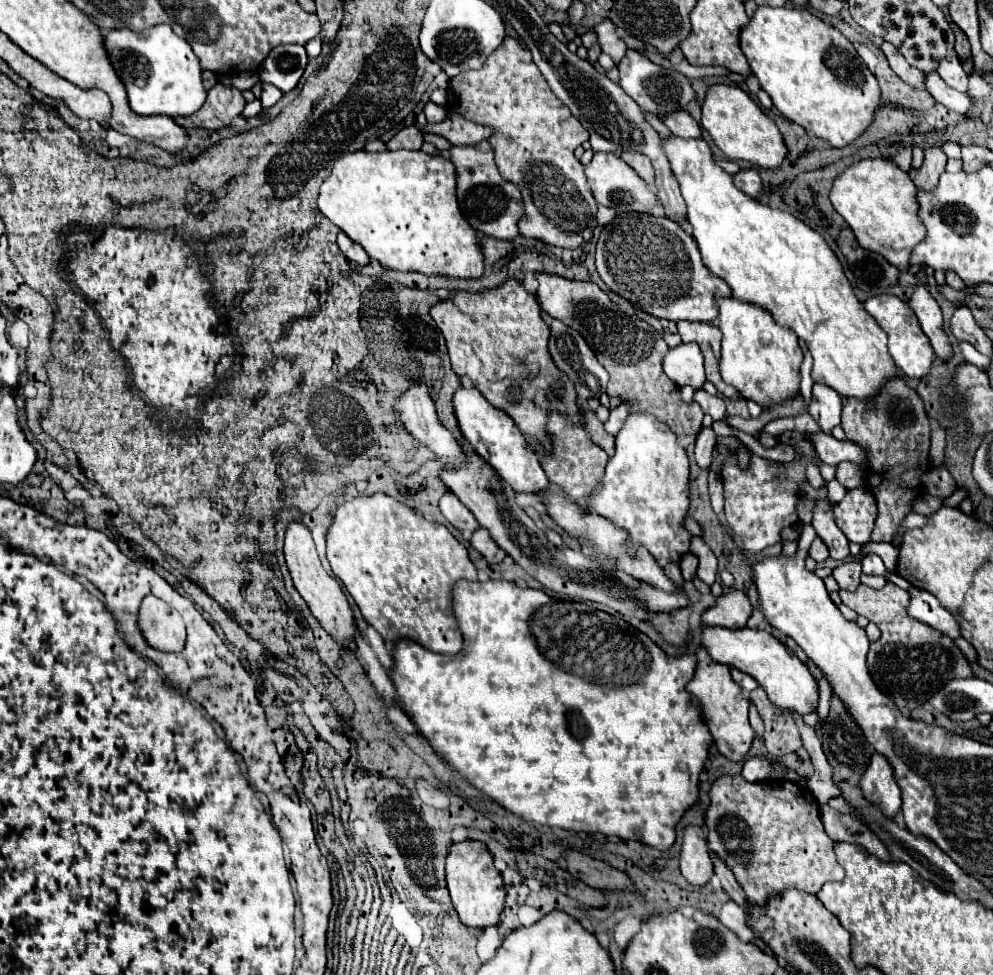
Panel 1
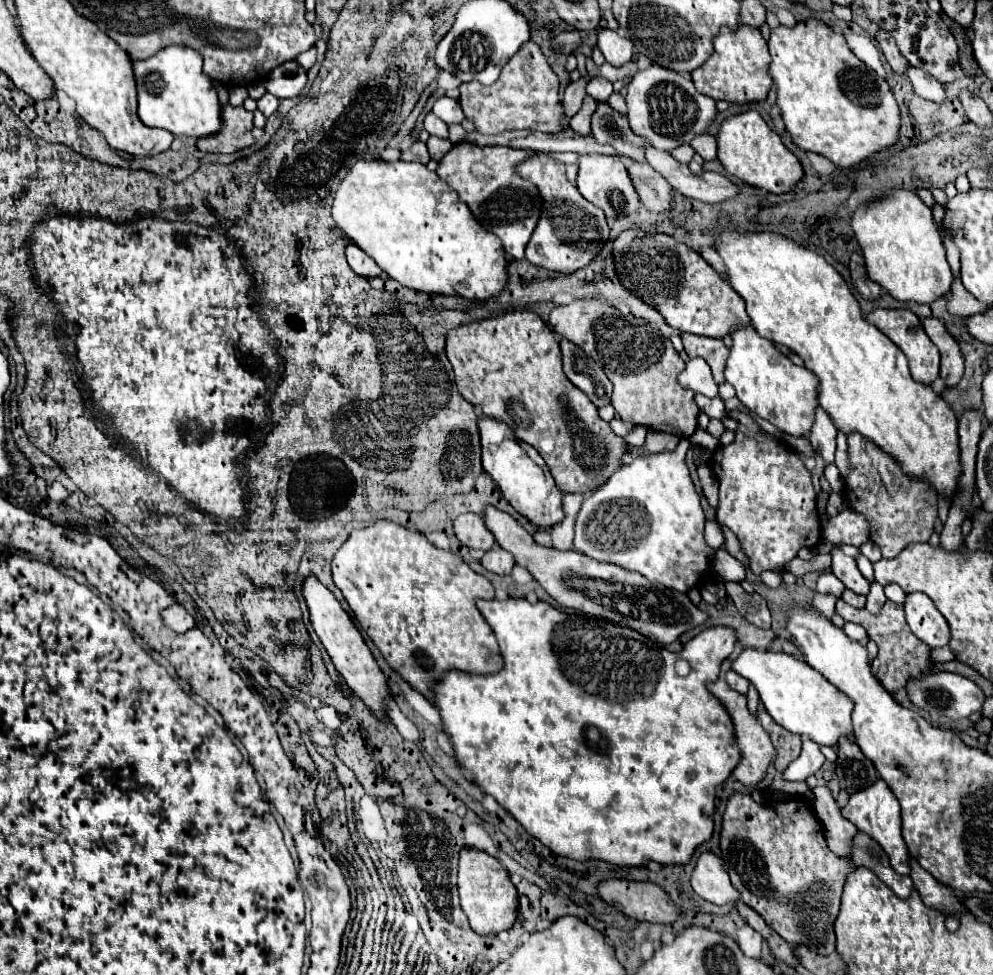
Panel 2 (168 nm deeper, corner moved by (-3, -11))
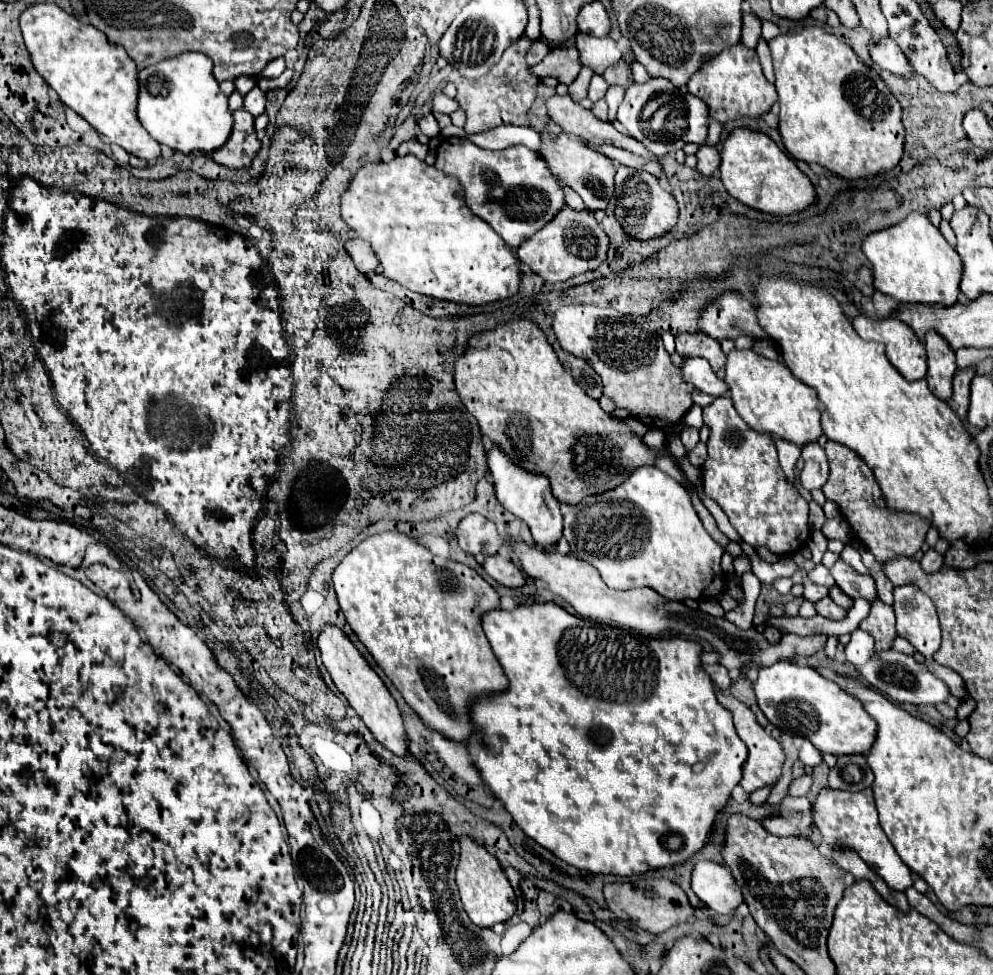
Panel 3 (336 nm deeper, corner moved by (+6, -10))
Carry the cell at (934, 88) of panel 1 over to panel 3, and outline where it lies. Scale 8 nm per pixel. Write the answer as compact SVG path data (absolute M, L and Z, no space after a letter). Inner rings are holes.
M886 37L880 39L878 43L870 43L868 53L876 65L880 65L882 69L894 75L904 75L904 77L912 75L912 67L908 67L908 63L904 61L904 53L898 47L898 43L894 43L894 39Z

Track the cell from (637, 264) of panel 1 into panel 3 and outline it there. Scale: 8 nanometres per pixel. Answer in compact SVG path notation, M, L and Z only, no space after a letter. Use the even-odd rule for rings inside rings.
M724 293L718 301L710 303L710 307L700 317L700 327L710 337L736 339L740 335L748 335L754 339L768 339L766 331L760 329L756 307L742 299L738 293Z

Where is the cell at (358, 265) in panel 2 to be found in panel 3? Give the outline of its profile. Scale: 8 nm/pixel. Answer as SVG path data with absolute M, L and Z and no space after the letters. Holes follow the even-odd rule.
M350 239L346 241L346 251L352 255L354 263L356 263L356 269L364 275L372 273L380 263L378 263L378 257L374 255L370 243L366 245L366 241L362 239Z

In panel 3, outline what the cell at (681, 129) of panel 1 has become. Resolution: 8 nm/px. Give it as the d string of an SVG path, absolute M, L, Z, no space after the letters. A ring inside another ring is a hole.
M702 145L700 151L696 153L696 157L698 157L696 169L698 169L700 175L704 175L704 177L712 177L714 171L720 167L720 153L718 153L716 147Z

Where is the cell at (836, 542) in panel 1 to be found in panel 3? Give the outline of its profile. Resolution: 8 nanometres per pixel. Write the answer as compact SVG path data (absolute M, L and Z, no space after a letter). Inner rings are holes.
M836 561L830 569L832 577L836 579L836 585L852 599L868 599L870 603L876 601L876 585L870 575L860 575L844 561Z

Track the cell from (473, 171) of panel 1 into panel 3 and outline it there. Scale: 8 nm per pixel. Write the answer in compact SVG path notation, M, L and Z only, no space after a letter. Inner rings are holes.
M450 137L442 139L442 143L438 145L436 167L460 179L466 191L466 205L472 209L474 215L484 219L512 249L516 249L522 241L530 239L536 231L540 231L546 223L550 223L550 219L554 219L554 215L558 215L562 207L566 207L564 191L558 185L558 181L550 175L546 163L538 159L538 155L524 145L514 145L502 151L488 151L474 145L466 137Z

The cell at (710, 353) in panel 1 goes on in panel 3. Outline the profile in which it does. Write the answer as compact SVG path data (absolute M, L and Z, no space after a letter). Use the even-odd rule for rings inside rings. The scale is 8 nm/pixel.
M680 333L676 335L676 353L682 357L704 357L710 361L714 371L726 365L726 355L720 343L706 333Z

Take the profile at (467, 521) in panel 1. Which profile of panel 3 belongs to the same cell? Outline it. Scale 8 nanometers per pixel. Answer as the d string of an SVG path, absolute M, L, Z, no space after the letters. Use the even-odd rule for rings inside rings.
M470 513L464 517L456 529L456 537L460 547L470 555L496 555L504 545L496 525L480 513Z

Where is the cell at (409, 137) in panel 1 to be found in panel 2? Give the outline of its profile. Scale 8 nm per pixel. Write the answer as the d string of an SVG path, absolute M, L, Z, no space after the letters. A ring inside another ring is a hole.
M415 142L409 150L405 150L401 154L401 160L413 160L413 162L419 162L419 164L427 164L431 158L429 158L429 152L425 148L425 142Z

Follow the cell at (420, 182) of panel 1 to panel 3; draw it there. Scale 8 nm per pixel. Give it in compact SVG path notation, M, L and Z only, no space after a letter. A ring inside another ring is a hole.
M394 157L388 163L366 163L364 167L358 169L358 173L354 175L348 191L342 195L342 219L354 229L354 235L368 241L374 249L374 253L378 255L382 267L386 269L386 277L408 287L410 291L428 295L428 297L436 297L436 299L444 299L444 301L454 301L454 303L466 303L466 305L488 305L494 301L502 301L508 299L512 295L518 293L520 289L520 277L522 277L522 269L520 269L520 259L516 255L516 251L510 251L510 247L506 247L504 239L482 219L478 219L468 207L466 201L462 199L462 185L458 183L458 179L454 179L454 175L446 175L442 171L438 171L432 165L426 165L420 159L414 157Z

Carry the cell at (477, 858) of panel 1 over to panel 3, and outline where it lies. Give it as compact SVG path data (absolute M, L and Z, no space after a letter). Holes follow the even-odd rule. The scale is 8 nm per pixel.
M466 835L460 839L460 847L462 851L460 851L460 863L456 869L456 883L458 883L458 889L462 891L462 903L468 917L472 919L474 925L480 925L480 927L492 927L496 923L508 921L516 913L516 901L514 901L516 895L498 859L490 855L486 847L478 845L474 839Z

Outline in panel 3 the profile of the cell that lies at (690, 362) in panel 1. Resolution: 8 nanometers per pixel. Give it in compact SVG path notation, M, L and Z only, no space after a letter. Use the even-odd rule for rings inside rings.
M700 357L686 359L686 363L682 367L682 375L684 375L684 381L694 383L696 389L700 389L708 395L720 397L720 395L728 393L726 383L722 379L718 379L718 375L714 373L714 369L710 367L710 363L706 359L700 359Z

